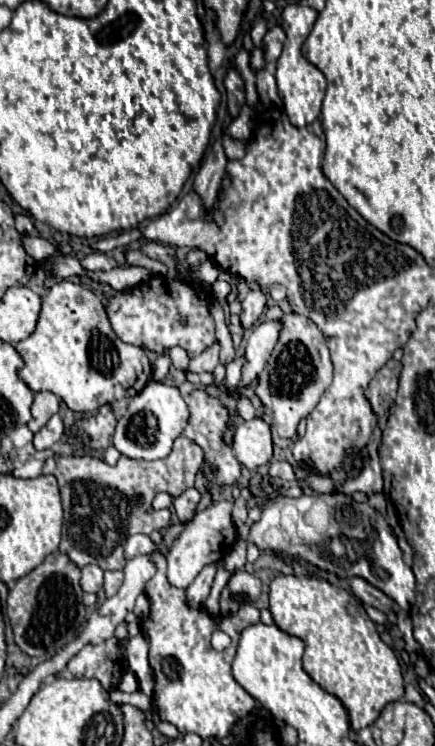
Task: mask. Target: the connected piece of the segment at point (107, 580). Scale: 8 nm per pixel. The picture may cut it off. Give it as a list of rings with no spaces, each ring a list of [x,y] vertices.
[[[104,572],[104,590],[106,596],[114,596],[124,582],[124,572]]]

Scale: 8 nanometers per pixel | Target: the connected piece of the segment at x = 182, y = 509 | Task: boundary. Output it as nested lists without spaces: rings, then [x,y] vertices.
[[[186,488],[180,496],[174,498],[174,508],[180,520],[190,520],[194,516],[194,508],[200,500],[200,492],[196,488]]]

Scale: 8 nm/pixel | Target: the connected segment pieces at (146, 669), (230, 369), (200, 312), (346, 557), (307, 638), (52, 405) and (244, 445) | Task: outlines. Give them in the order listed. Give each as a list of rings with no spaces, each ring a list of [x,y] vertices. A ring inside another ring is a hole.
[[[142,634],[128,640],[126,656],[128,656],[128,668],[136,674],[140,690],[148,698],[154,698],[154,676],[152,676],[152,668],[148,664],[148,642]]]
[[[236,358],[234,362],[230,362],[228,366],[226,366],[226,378],[224,378],[224,384],[222,384],[222,388],[224,386],[236,386],[238,382],[240,382],[240,368],[242,368],[242,358]]]
[[[152,276],[142,286],[116,292],[112,298],[108,298],[106,312],[116,336],[126,344],[146,348],[156,354],[162,354],[172,346],[180,346],[190,356],[198,356],[216,342],[210,304],[208,290],[200,286],[188,284],[180,278]],[[182,318],[186,324],[180,324]]]
[[[312,494],[300,498],[278,496],[262,506],[262,520],[250,528],[250,542],[258,544],[260,550],[300,556],[320,570],[334,572],[338,578],[360,576],[380,588],[400,608],[408,610],[412,606],[416,594],[412,568],[404,564],[402,550],[384,514],[368,502],[354,502],[346,494]]]
[[[278,576],[270,584],[270,606],[268,606],[274,624],[290,634],[300,638],[306,644],[306,662],[304,670],[308,676],[320,684],[326,692],[334,694],[350,716],[352,730],[362,730],[370,726],[382,712],[382,708],[390,702],[396,702],[404,696],[404,678],[399,659],[395,651],[386,646],[376,632],[374,622],[370,622],[368,614],[360,606],[360,602],[346,590],[332,586],[328,580],[318,578],[298,578],[298,576]]]
[[[36,392],[34,394],[34,404],[32,404],[32,420],[28,422],[28,428],[32,432],[38,432],[40,428],[46,426],[46,422],[58,414],[60,398],[52,392]]]
[[[262,418],[240,422],[236,426],[232,450],[238,462],[250,470],[256,470],[258,466],[268,464],[272,460],[270,426]]]

